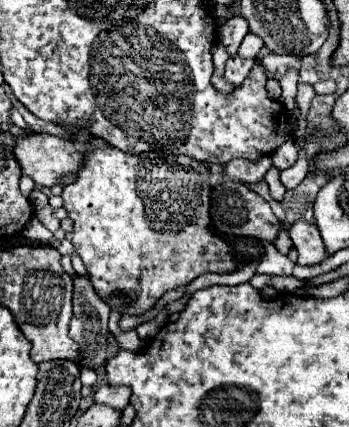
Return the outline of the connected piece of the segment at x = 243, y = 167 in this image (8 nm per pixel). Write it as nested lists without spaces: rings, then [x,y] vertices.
[[[262,156],[258,162],[248,162],[248,160],[230,160],[228,164],[224,164],[222,174],[230,180],[240,180],[246,184],[256,184],[266,176],[266,160],[270,156]]]

